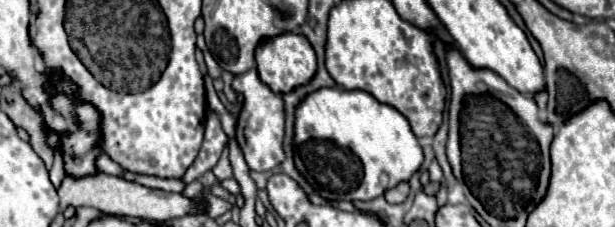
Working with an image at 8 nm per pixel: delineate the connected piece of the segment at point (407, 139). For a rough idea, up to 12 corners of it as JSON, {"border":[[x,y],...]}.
{"border":[[363,90],[297,106],[297,170],[321,196],[373,200],[423,148]]}

